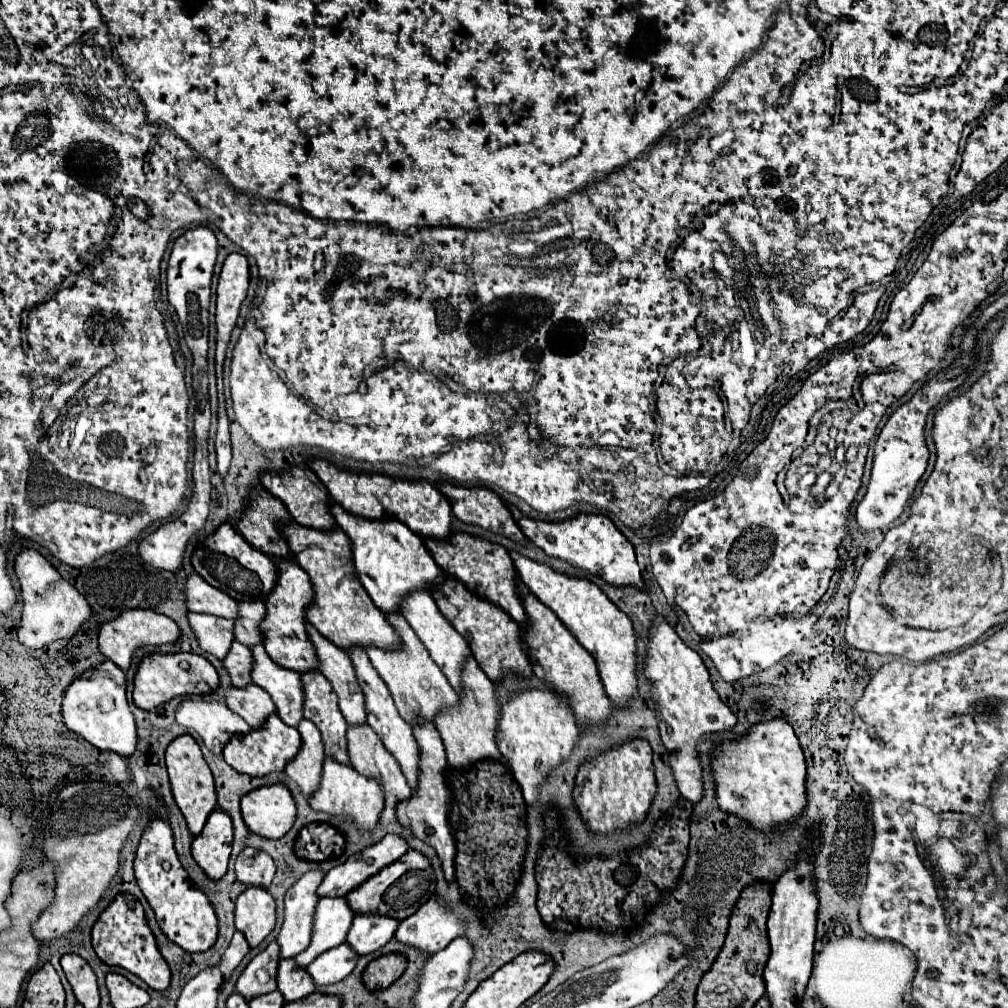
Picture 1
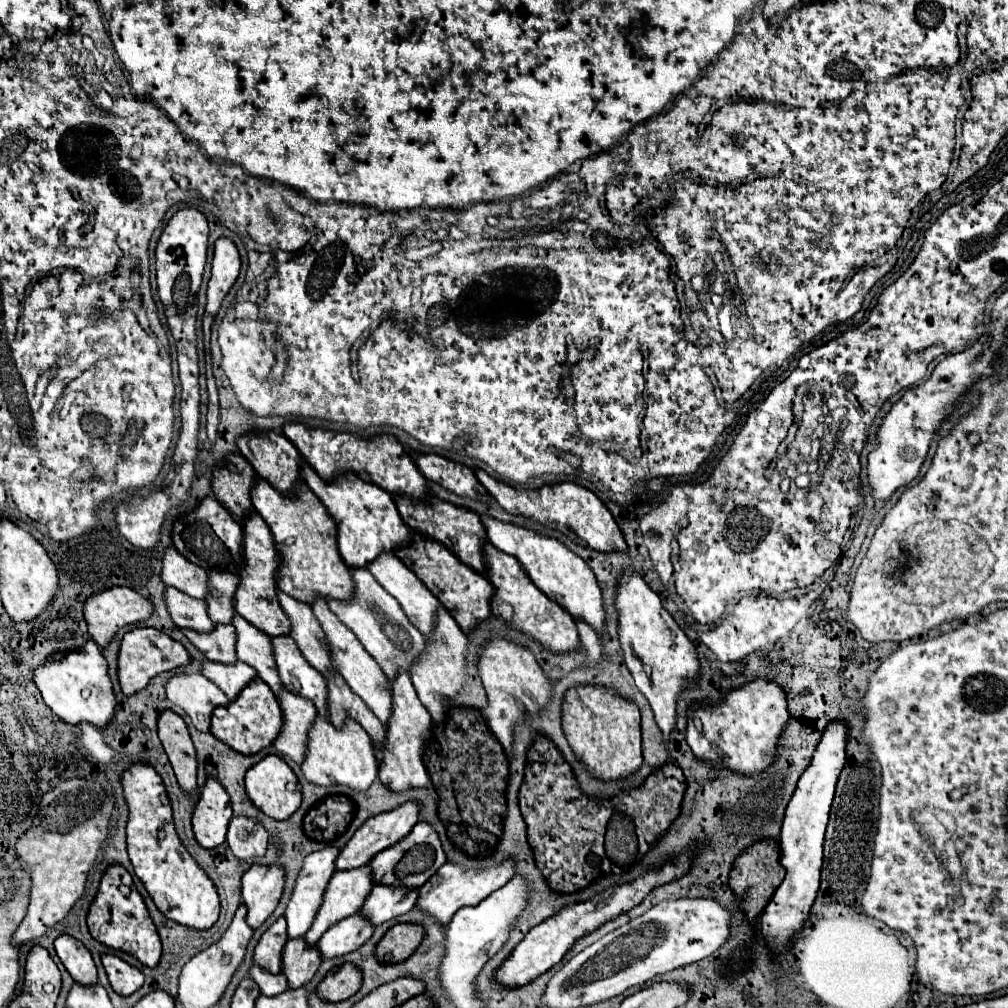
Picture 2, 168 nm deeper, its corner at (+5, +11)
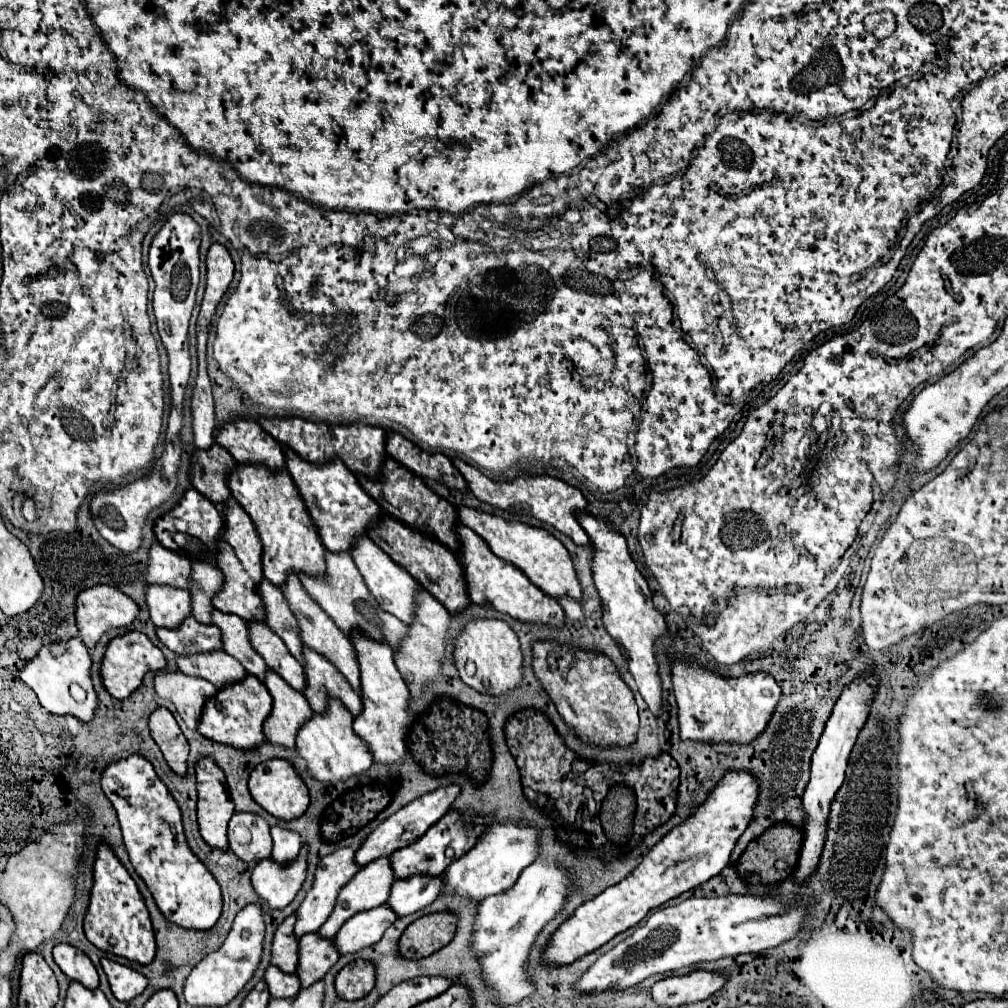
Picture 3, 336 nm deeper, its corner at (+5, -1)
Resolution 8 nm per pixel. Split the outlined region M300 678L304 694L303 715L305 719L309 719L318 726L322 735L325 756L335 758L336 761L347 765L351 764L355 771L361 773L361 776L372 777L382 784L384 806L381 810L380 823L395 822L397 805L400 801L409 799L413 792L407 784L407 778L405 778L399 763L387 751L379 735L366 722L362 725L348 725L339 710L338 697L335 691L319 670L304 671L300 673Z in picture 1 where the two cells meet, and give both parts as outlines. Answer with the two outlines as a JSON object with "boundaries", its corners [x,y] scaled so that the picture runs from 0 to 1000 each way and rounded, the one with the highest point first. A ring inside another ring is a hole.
{"boundaries":[[[[316,665],[298,668],[301,682],[301,709],[315,720],[323,751],[347,759],[343,726],[345,717],[336,704],[335,691]]],[[[363,716],[359,719],[345,719],[343,726],[344,747],[346,756],[352,765],[358,767],[358,770],[369,771],[379,778],[381,786],[381,800],[378,804],[377,816],[387,817],[393,814],[393,802],[397,795],[406,793],[410,784],[404,778],[404,772],[400,768],[392,751],[384,745],[382,738],[376,732],[376,729],[370,725],[370,722]]]]}

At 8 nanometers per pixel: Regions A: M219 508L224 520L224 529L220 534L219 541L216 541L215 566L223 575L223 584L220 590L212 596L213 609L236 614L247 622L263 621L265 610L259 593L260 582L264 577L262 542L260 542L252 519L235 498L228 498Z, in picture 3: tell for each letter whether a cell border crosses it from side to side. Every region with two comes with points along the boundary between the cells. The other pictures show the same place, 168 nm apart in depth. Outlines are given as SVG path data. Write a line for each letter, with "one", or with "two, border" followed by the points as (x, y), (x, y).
A: one

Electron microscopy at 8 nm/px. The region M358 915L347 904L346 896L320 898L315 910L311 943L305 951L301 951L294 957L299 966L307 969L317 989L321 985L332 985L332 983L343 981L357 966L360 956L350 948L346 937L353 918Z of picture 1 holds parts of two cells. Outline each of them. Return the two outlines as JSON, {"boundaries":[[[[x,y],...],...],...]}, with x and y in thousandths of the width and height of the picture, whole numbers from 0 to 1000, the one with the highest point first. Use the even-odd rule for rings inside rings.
{"boundaries":[[[[343,889],[317,891],[313,903],[309,936],[292,949],[293,954],[305,960],[318,945],[343,935],[350,911],[355,908],[344,897]]],[[[341,935],[318,945],[304,961],[315,981],[318,977],[329,977],[340,973],[350,964],[356,950],[357,948],[347,940],[346,936]]]]}

